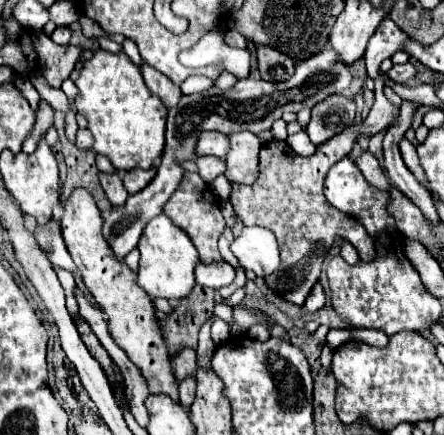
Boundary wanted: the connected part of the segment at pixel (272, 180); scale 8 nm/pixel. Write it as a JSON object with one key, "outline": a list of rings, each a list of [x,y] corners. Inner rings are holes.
{"outline":[[[378,71],[378,79],[375,83],[375,99],[366,121],[360,127],[348,127],[346,131],[334,135],[326,143],[318,145],[316,153],[310,157],[296,155],[284,141],[270,141],[260,151],[260,171],[258,179],[252,185],[232,185],[230,203],[234,207],[234,213],[240,217],[244,225],[258,225],[270,229],[280,245],[280,269],[266,279],[266,285],[276,291],[282,299],[302,305],[310,289],[320,277],[320,267],[324,257],[328,255],[328,249],[332,247],[332,241],[336,237],[352,237],[354,247],[358,249],[360,259],[374,259],[374,243],[362,223],[358,223],[354,217],[344,215],[342,211],[330,207],[330,203],[324,197],[322,185],[326,179],[328,169],[338,163],[338,159],[346,157],[352,149],[352,143],[358,135],[376,135],[384,129],[388,129],[400,115],[400,107],[390,103],[390,99],[384,95],[384,83]]]}

